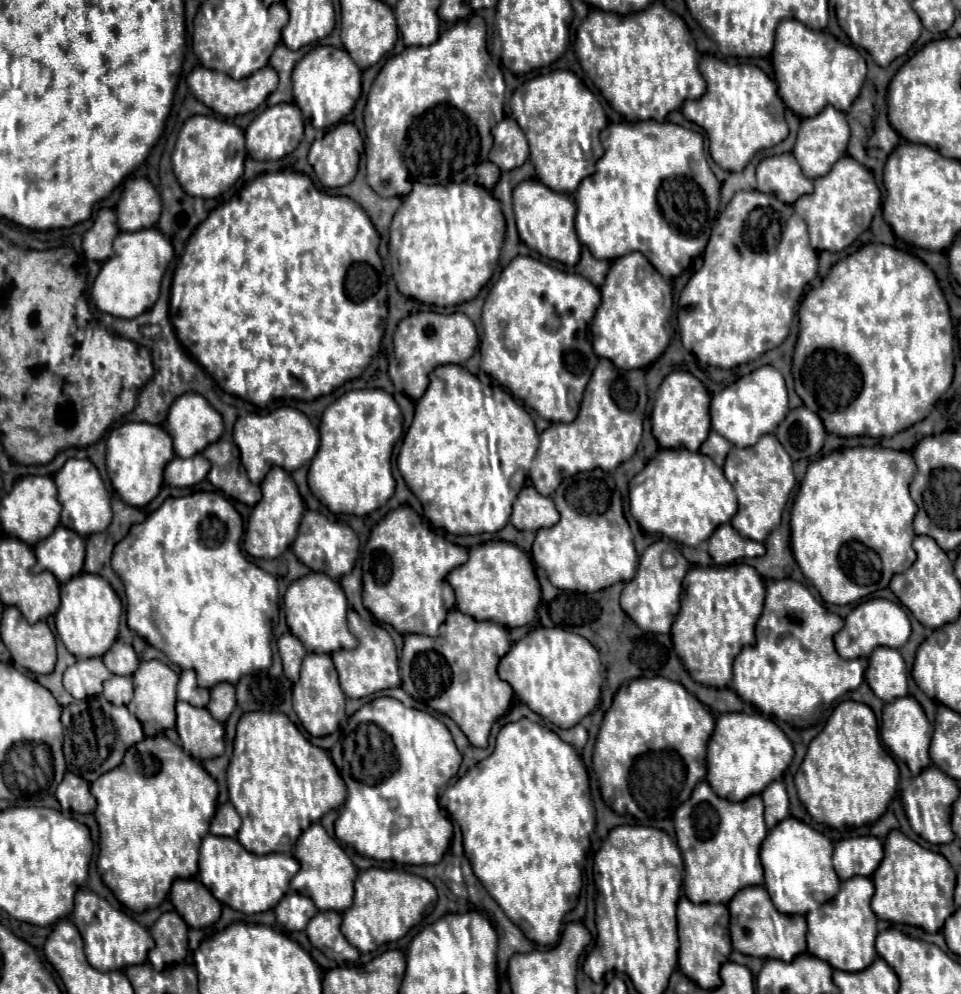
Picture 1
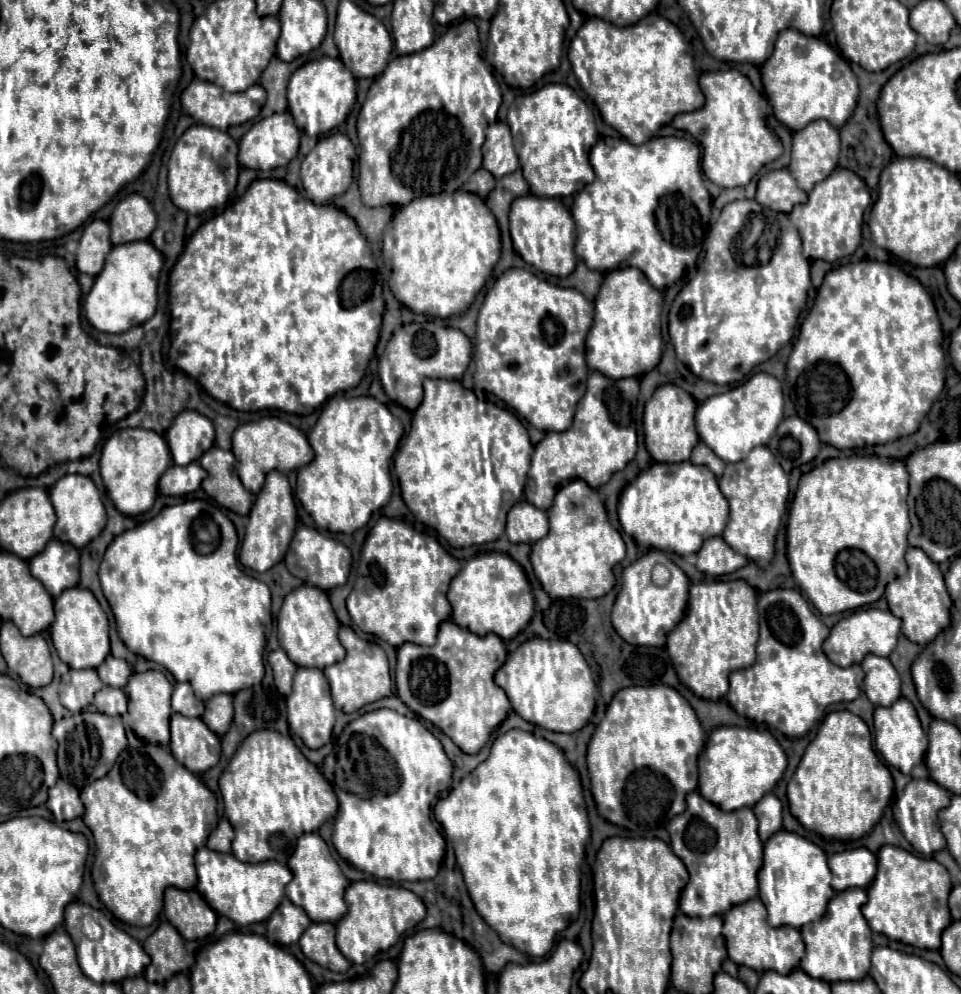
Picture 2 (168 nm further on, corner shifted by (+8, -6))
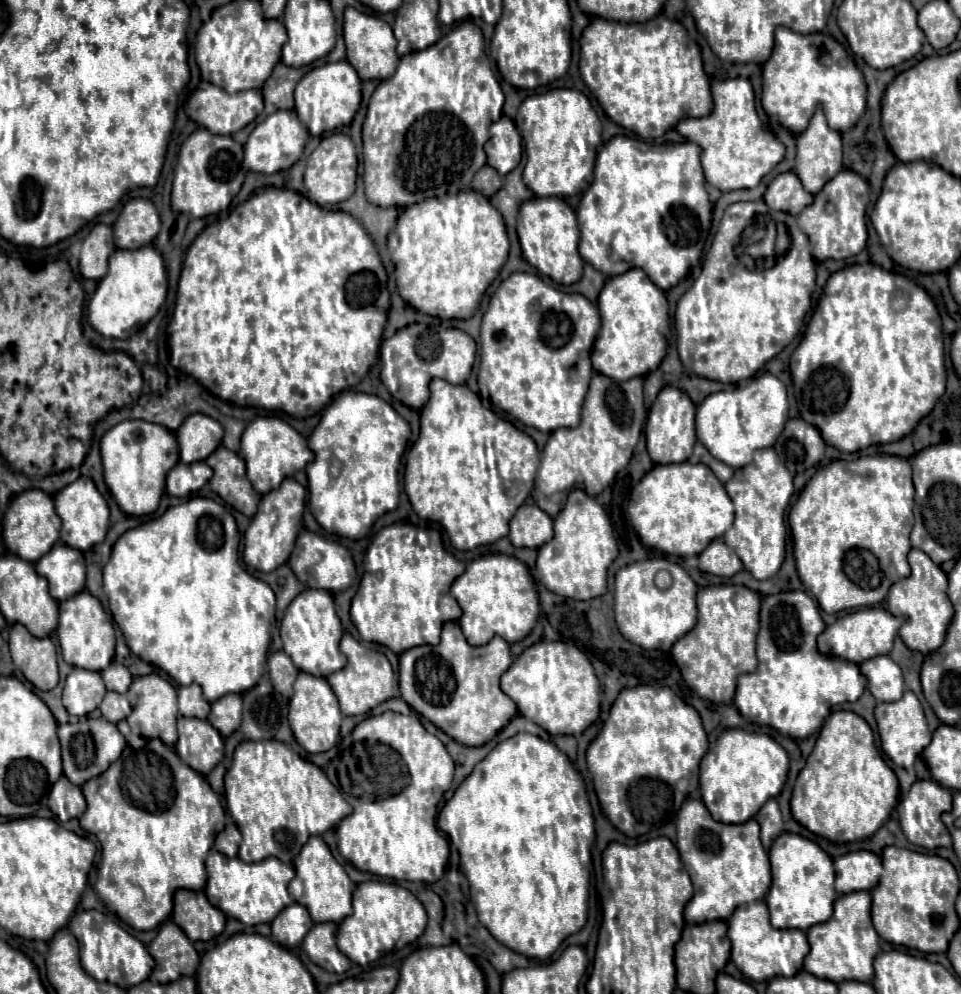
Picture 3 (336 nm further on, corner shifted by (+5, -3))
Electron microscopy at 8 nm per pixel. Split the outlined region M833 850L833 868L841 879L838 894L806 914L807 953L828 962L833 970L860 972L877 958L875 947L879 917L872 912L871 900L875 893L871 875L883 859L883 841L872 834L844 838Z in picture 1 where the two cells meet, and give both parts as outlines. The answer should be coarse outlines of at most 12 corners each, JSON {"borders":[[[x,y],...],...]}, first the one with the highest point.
{"borders":[[[872,834],[844,838],[833,850],[841,882],[871,878],[883,859]],[[872,878],[805,916],[807,953],[860,972],[877,958]]]}

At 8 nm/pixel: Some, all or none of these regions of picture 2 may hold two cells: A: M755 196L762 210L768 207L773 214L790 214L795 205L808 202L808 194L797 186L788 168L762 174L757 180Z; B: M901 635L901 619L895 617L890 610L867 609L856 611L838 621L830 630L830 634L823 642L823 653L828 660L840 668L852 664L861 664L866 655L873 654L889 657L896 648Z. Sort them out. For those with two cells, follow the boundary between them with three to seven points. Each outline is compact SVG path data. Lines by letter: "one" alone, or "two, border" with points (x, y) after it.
A: one
B: one

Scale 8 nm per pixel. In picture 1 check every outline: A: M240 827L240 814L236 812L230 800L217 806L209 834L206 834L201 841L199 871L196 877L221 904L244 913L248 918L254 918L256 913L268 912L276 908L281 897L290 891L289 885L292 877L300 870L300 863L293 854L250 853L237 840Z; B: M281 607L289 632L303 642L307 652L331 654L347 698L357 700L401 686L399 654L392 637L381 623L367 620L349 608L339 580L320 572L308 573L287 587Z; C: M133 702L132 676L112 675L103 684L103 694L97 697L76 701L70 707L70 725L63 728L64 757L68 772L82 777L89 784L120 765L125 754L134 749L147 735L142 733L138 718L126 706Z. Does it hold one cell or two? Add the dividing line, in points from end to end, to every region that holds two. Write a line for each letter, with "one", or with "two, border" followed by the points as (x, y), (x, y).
A: two, border (209, 834), (223, 835), (236, 838)
B: two, border (348, 607), (347, 629), (356, 643), (352, 648), (336, 649), (331, 654)
C: two, border (102, 694), (114, 704), (124, 705)

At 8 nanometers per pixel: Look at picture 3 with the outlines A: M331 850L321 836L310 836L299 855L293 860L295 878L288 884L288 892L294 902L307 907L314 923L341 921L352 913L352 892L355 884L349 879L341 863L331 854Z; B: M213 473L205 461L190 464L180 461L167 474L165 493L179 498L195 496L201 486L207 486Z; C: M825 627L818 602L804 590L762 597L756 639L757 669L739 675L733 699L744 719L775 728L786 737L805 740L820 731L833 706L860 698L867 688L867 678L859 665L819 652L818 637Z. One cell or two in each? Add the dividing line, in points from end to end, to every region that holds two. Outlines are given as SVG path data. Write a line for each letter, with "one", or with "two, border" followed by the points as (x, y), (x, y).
A: one
B: one
C: one

